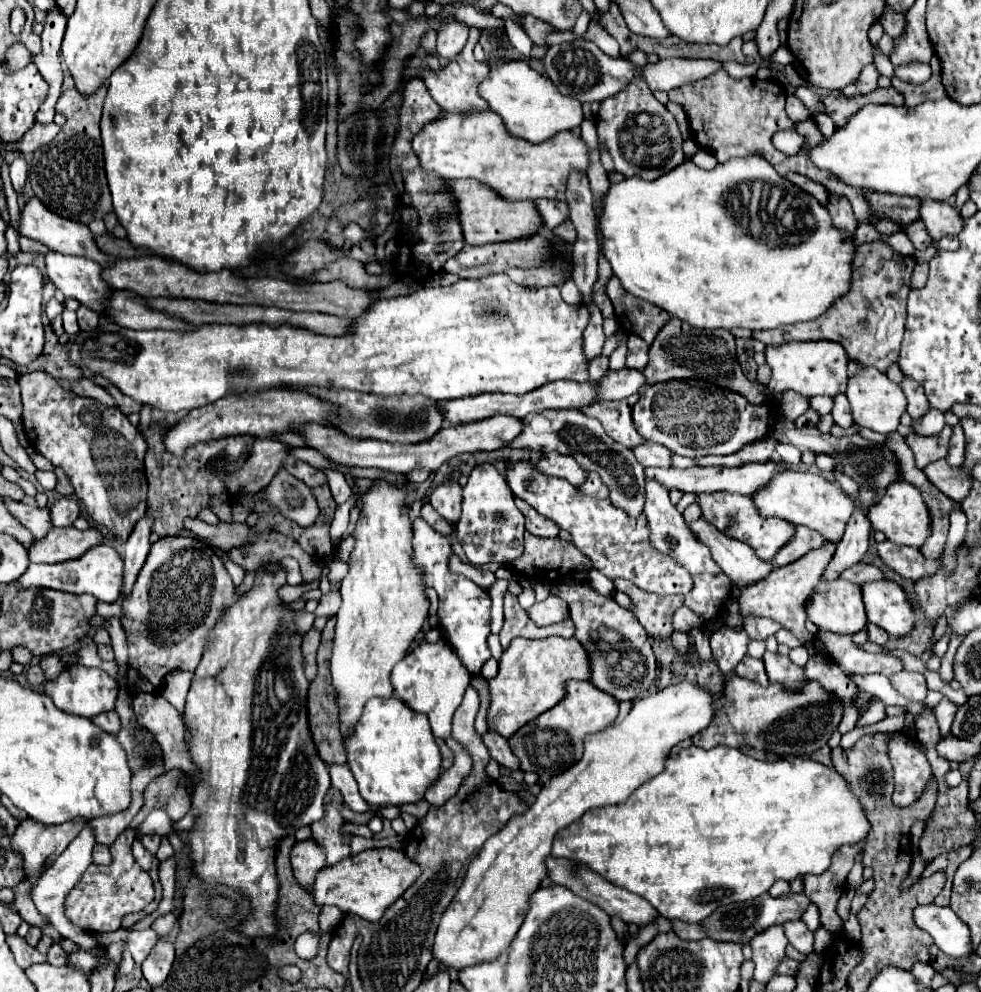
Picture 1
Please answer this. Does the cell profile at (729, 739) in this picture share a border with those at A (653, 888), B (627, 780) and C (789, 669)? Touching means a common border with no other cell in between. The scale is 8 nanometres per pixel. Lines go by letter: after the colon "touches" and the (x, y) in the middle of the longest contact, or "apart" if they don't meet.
A: touches (716, 745)
B: touches (709, 724)
C: touches (788, 686)

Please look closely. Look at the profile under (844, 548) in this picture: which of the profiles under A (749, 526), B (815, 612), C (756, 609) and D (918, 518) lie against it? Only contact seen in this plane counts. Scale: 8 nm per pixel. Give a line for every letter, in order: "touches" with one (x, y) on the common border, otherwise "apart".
A: apart
B: touches (831, 581)
C: touches (828, 562)
D: touches (870, 523)

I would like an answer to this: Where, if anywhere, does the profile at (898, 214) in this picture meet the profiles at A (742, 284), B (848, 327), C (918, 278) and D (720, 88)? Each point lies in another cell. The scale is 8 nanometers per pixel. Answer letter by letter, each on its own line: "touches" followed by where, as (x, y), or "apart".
A: apart
B: apart
C: apart
D: touches (865, 198)

